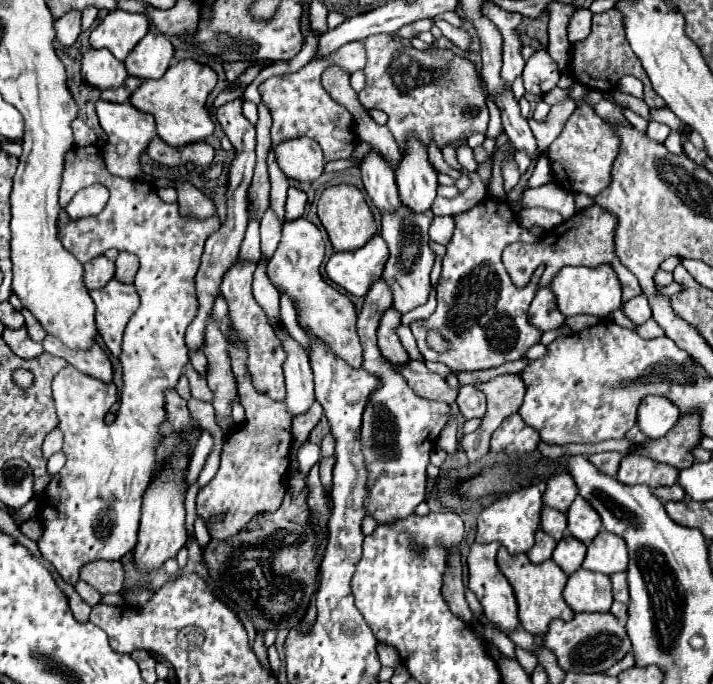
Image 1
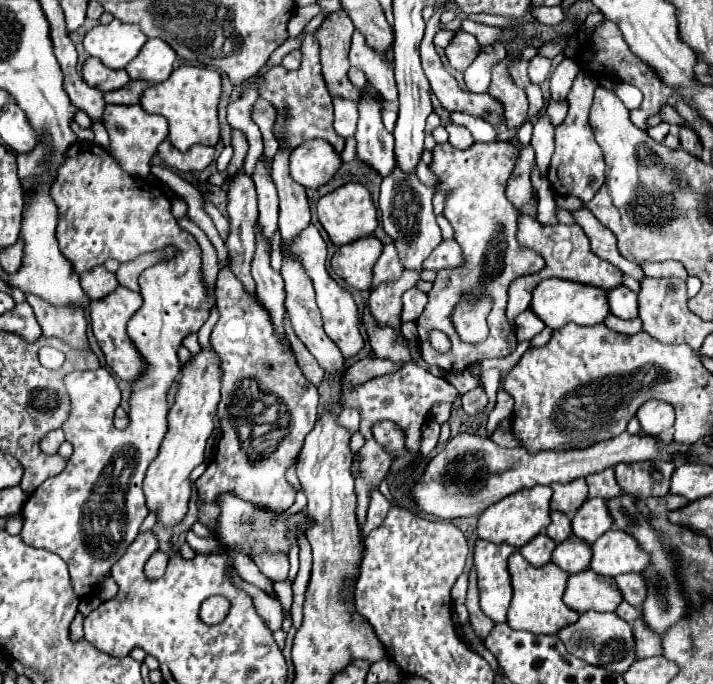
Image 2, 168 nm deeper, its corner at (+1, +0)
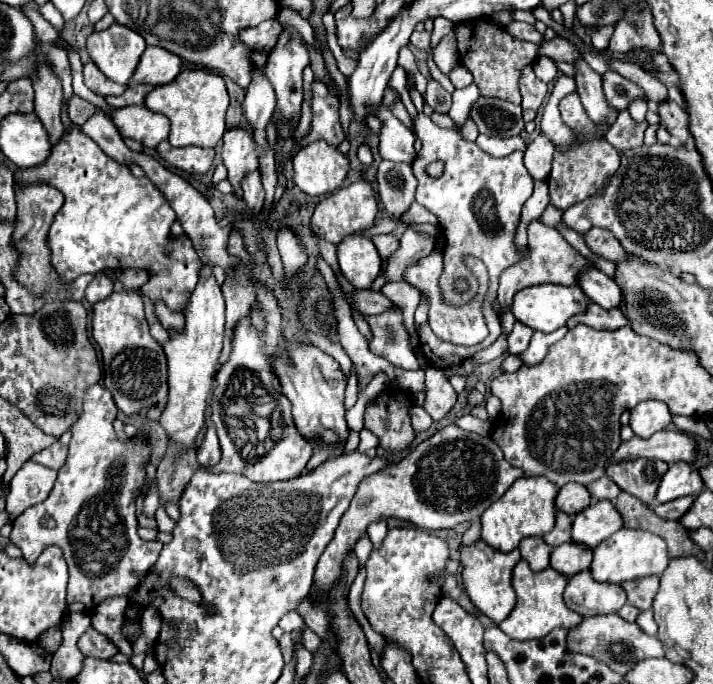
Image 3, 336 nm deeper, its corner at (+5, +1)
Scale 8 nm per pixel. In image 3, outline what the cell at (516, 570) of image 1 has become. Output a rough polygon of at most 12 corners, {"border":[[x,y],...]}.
{"border":[[522,559],[512,573],[516,605],[498,625],[508,637],[540,639],[572,629],[566,577]]}

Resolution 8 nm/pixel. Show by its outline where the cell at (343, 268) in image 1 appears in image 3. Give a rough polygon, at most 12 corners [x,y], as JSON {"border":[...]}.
{"border":[[356,233],[338,245],[342,275],[368,289],[382,259],[372,239]]}

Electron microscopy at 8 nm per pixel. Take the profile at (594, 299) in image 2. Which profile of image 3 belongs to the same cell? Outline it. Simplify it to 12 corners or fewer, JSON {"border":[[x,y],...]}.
{"border":[[532,285],[516,293],[512,313],[552,333],[586,313],[578,285]]}

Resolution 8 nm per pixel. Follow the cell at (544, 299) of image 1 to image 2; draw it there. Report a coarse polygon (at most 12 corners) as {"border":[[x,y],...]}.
{"border":[[532,310],[516,318],[518,344],[532,340],[544,322]]}

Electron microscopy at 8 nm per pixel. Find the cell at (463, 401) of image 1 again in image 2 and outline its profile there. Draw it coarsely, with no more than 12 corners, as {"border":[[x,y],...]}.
{"border":[[482,388],[462,394],[466,414],[480,414],[488,404]]}

